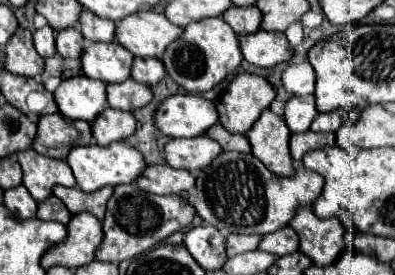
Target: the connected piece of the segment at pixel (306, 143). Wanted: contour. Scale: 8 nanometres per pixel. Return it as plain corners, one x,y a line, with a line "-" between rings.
306,131
306,133
292,133
290,135
290,153
292,159
296,163
302,161
302,157
312,151
312,149
322,149
328,145
336,143
336,135
334,133
314,133
314,131

